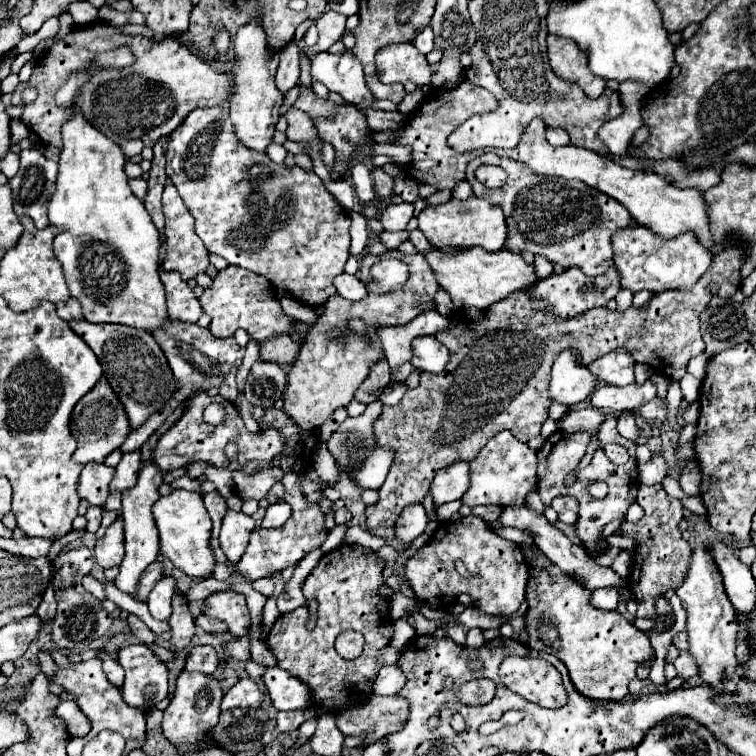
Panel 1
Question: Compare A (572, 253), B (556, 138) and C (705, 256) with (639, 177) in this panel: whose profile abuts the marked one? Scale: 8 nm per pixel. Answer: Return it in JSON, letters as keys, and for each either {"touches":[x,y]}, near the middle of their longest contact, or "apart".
{"A":{"touches":[566,178]},"B":{"touches":[551,143]},"C":{"touches":[676,236]}}

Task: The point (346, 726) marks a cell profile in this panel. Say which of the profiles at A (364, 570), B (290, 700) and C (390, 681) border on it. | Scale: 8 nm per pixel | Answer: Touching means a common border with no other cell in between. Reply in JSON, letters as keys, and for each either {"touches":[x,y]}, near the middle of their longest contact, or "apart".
{"A":{"touches":[354,705]},"B":"apart","C":{"touches":[385,695]}}

